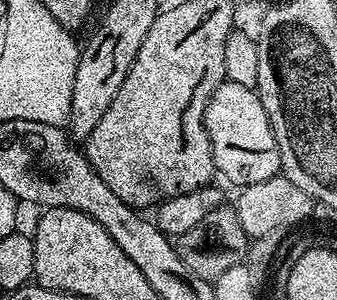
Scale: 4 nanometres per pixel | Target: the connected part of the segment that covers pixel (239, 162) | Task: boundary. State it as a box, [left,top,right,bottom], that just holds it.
[204,79,281,187]

